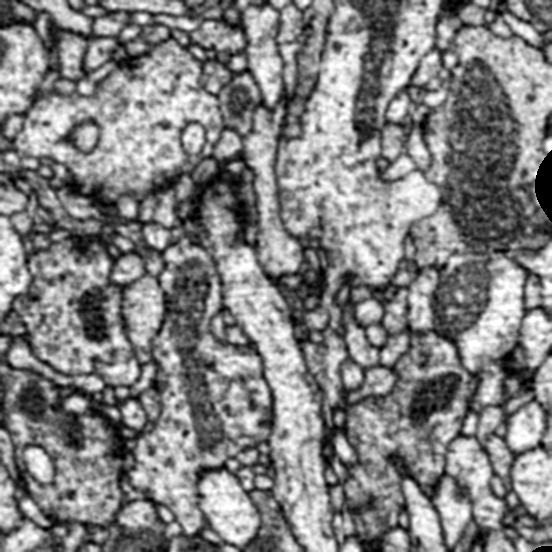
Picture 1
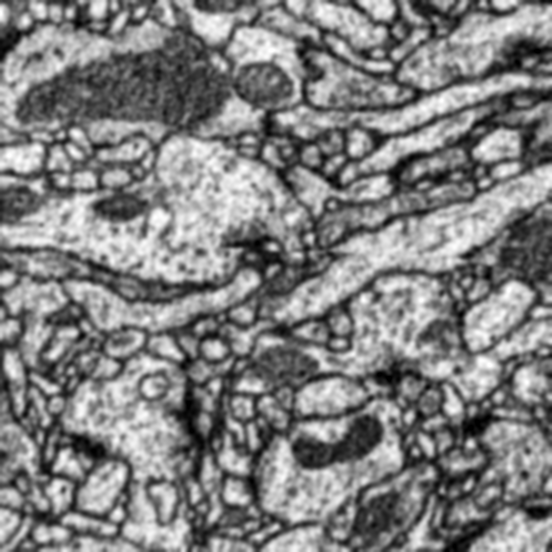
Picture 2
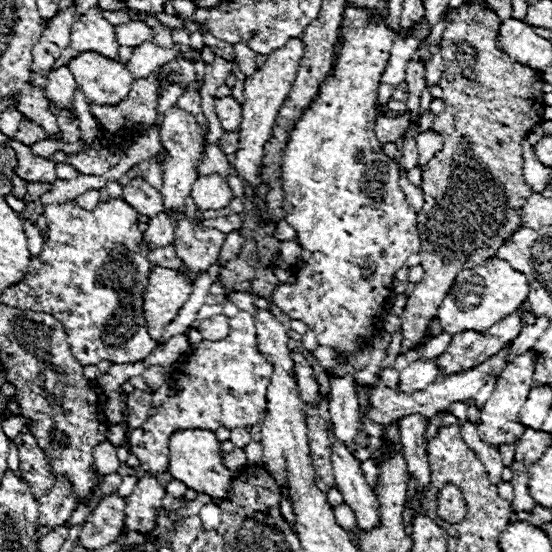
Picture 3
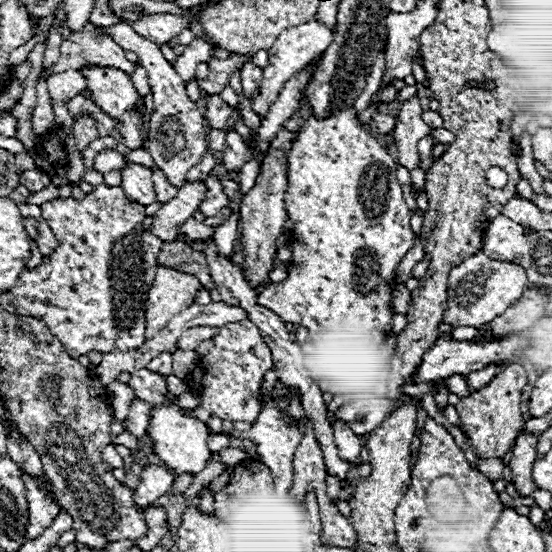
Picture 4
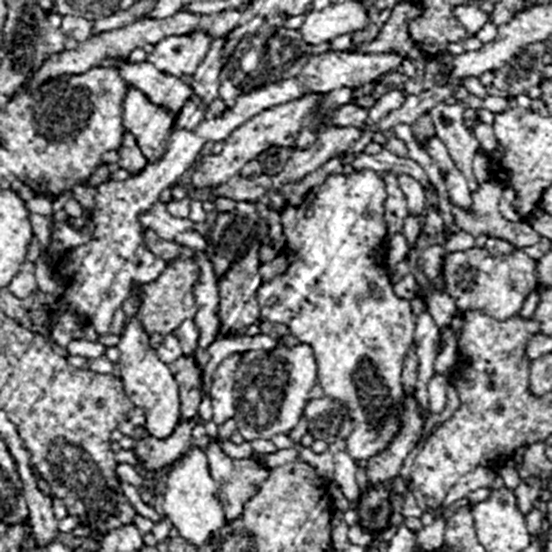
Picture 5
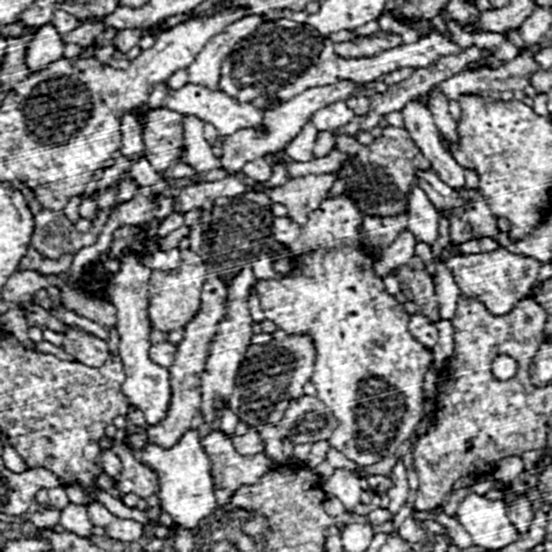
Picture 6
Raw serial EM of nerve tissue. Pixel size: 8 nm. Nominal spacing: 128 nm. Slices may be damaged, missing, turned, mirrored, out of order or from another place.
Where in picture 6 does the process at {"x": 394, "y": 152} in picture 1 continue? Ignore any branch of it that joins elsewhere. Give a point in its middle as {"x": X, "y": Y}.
{"x": 331, "y": 117}

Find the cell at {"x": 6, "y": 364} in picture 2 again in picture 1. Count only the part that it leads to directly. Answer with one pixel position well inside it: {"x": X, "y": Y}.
{"x": 134, "y": 1}

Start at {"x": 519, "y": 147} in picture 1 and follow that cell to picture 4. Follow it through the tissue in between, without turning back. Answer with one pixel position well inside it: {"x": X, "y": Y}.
{"x": 455, "y": 51}

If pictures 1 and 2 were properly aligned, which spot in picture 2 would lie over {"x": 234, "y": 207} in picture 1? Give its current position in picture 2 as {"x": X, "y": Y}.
{"x": 215, "y": 330}

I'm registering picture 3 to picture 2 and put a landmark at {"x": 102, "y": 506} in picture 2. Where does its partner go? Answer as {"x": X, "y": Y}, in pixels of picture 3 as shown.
{"x": 73, "y": 63}

